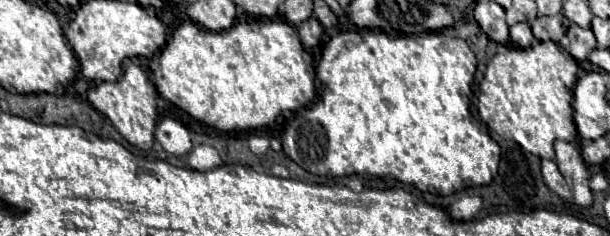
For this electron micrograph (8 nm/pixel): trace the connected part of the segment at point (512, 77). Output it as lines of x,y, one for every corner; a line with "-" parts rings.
539,42
527,50
507,50
495,54
487,64
479,94
479,116
499,136
515,140
523,150
553,160
553,142
577,140
573,122
573,88
577,82
575,58
555,42

